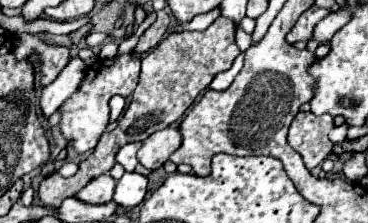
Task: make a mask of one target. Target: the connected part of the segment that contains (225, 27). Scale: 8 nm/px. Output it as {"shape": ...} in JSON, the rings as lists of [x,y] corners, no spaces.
{"shape":[[[218,17],[206,31],[184,31],[184,33],[168,33],[154,49],[150,49],[142,57],[140,83],[132,93],[132,101],[126,107],[124,115],[118,119],[118,127],[110,133],[104,133],[94,147],[92,155],[80,163],[78,173],[72,177],[62,177],[60,173],[48,175],[38,189],[38,197],[48,207],[58,207],[66,197],[74,197],[90,179],[96,175],[108,173],[114,167],[114,157],[122,145],[132,141],[144,141],[154,131],[166,129],[176,123],[184,111],[194,103],[194,99],[210,85],[214,75],[230,69],[240,49],[234,43],[236,23],[226,17]]]}

